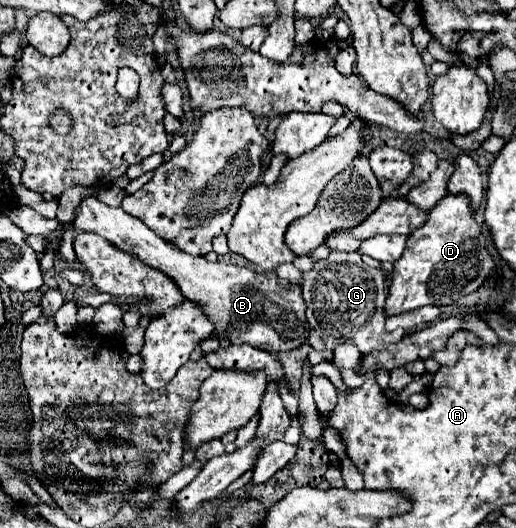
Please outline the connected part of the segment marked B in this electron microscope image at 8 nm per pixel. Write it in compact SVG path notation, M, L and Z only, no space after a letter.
M89 196L79 204L81 214L75 216L75 228L83 232L99 234L115 248L139 258L145 266L155 268L169 276L181 290L181 294L197 304L203 314L215 324L215 334L225 336L231 344L251 344L265 352L287 352L299 348L309 338L309 324L305 318L305 302L301 298L301 286L293 286L287 280L279 280L275 274L253 272L245 266L207 262L205 258L191 256L163 238L151 228L141 224L135 216L119 208L111 208L97 198Z

